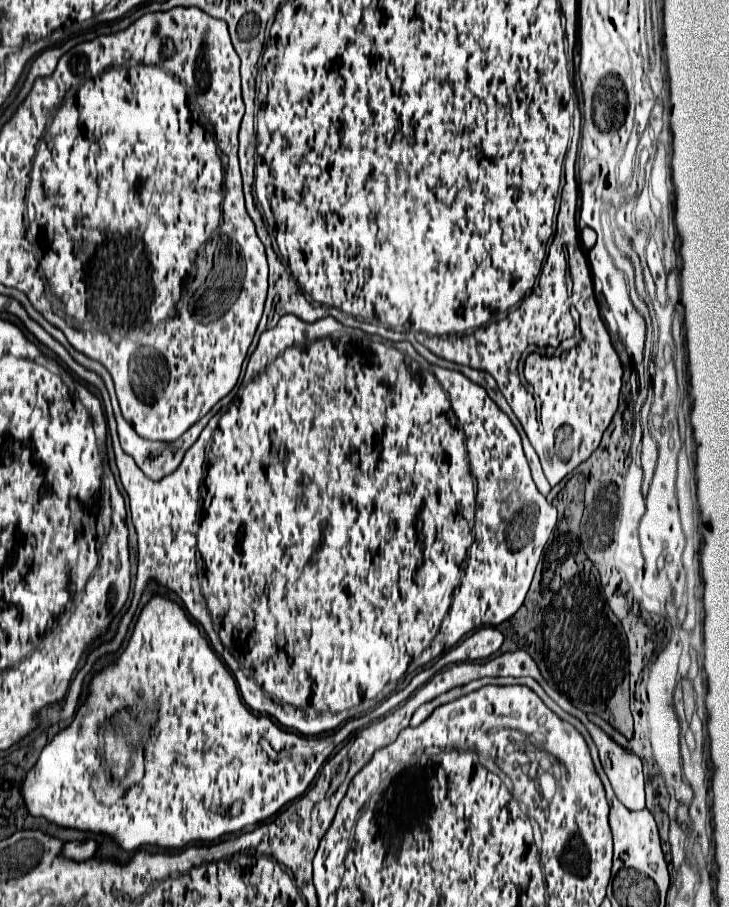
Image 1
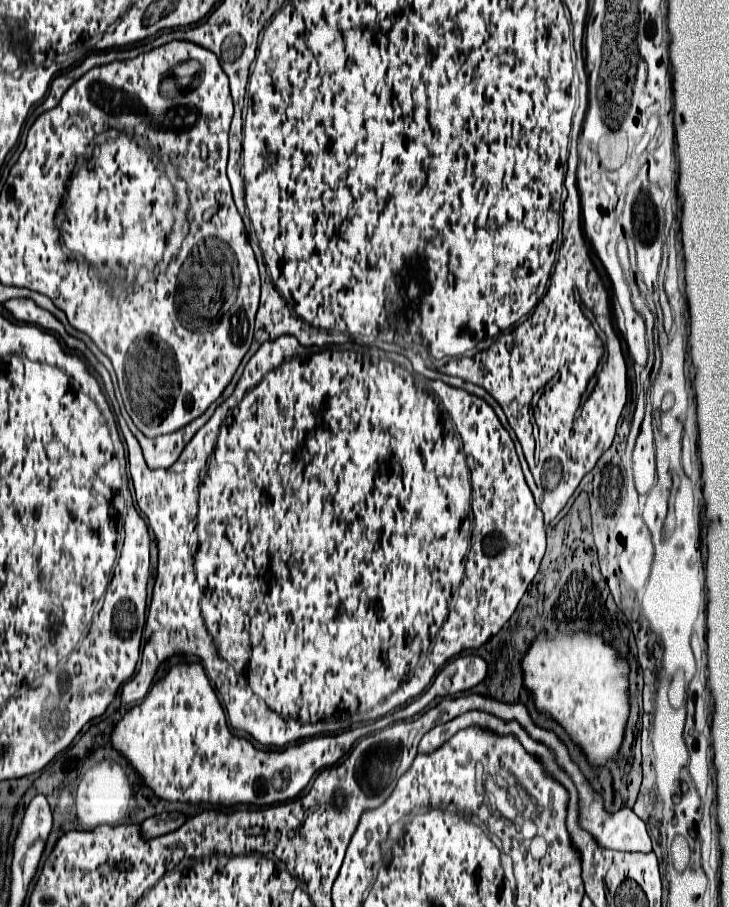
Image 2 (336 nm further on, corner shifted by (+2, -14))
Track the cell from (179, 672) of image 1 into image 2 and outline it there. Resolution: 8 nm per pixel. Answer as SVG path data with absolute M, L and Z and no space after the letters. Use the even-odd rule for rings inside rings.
M463 654L451 660L435 676L427 692L417 696L411 704L395 710L367 726L335 734L317 736L283 750L257 750L249 740L235 736L225 720L221 702L205 676L201 662L179 662L159 678L139 706L133 706L113 728L111 746L131 764L139 774L143 786L169 802L213 804L231 808L237 804L271 806L297 798L309 780L325 766L333 766L349 748L365 734L381 730L397 720L413 718L423 712L433 698L465 692L477 686L487 674L487 662L477 654ZM287 768L287 780L283 772ZM281 778L281 780L279 780Z

